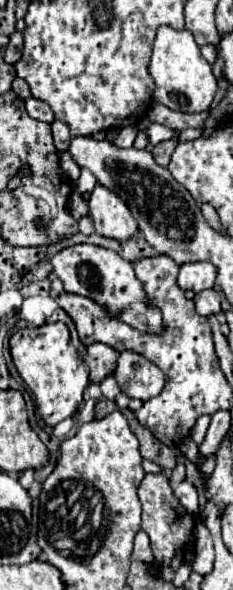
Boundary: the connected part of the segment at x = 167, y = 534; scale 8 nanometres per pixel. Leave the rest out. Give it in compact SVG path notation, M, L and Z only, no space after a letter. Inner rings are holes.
M146 473L146 477L142 479L142 483L138 487L138 497L142 503L142 529L150 535L156 563L160 567L166 567L166 565L170 565L172 557L176 553L184 553L186 545L192 541L192 535L194 535L192 515L186 509L182 509L182 505L174 497L166 475Z

